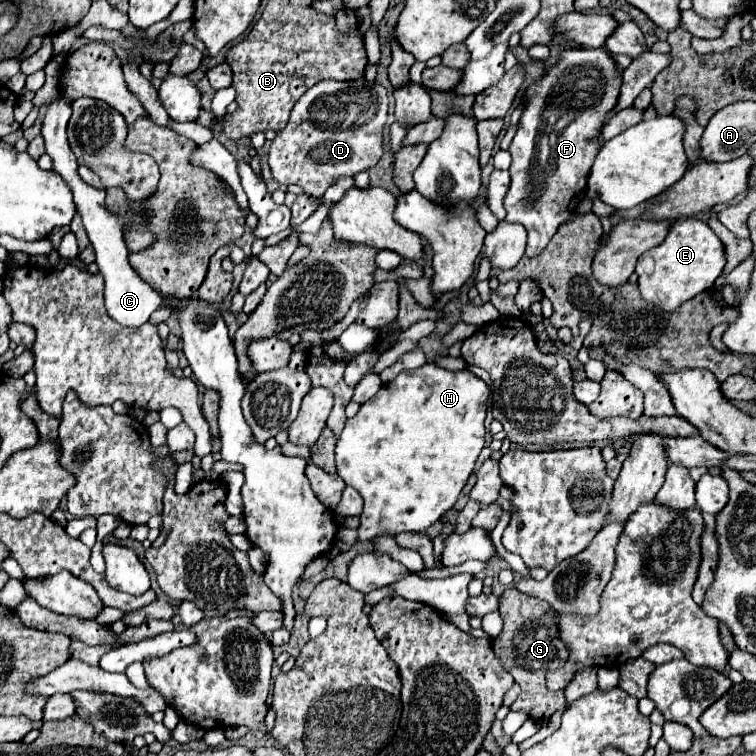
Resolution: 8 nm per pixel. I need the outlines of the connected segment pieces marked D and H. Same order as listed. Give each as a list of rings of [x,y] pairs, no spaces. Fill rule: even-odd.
[[[359,78],[355,82],[319,82],[305,92],[303,98],[291,110],[289,124],[277,132],[275,140],[269,148],[269,166],[273,178],[279,184],[297,184],[311,196],[323,196],[329,184],[335,182],[337,176],[353,176],[359,170],[367,170],[377,164],[381,158],[381,140],[383,126],[387,122],[387,90],[379,84],[369,84]]]
[[[423,364],[415,370],[403,370],[395,380],[383,384],[371,400],[361,404],[361,410],[347,420],[335,448],[337,474],[365,500],[359,540],[367,542],[379,534],[409,530],[423,532],[455,506],[457,496],[467,484],[477,456],[485,446],[487,398],[487,384],[473,372],[451,372],[437,364]]]

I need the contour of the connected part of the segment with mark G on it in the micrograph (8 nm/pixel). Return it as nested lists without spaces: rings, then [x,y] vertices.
[[[509,588],[503,592],[499,612],[503,616],[503,632],[493,642],[493,652],[521,686],[521,694],[511,704],[511,710],[521,710],[531,720],[547,722],[555,712],[567,708],[565,692],[551,692],[545,682],[547,670],[563,668],[569,656],[555,626],[555,612],[543,600],[531,598],[517,588]]]

